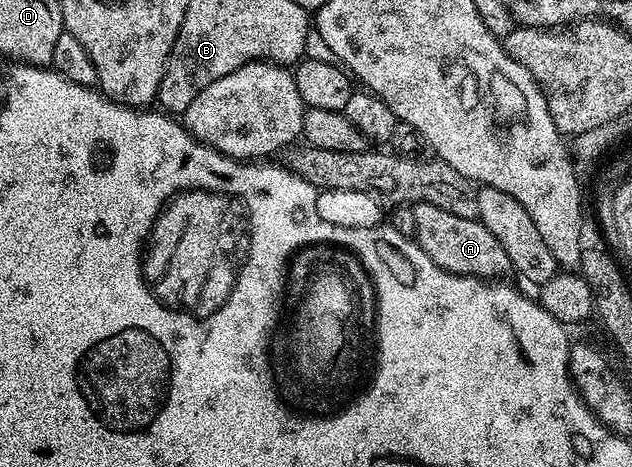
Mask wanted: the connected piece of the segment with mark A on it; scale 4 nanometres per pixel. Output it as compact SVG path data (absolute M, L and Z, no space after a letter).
M430 204L412 205L417 227L417 245L439 266L456 276L479 276L482 278L505 278L510 275L511 265L503 242L483 226L480 219L459 218L459 214L450 214L439 210L439 206Z

